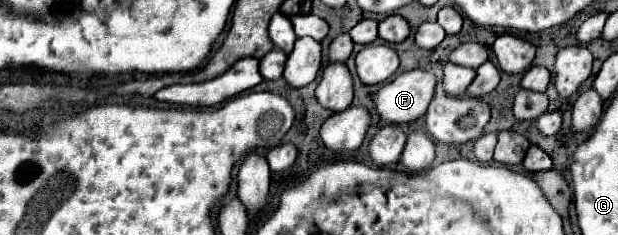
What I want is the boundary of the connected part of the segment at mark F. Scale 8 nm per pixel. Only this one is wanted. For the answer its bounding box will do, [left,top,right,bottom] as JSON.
[374,69,436,125]

